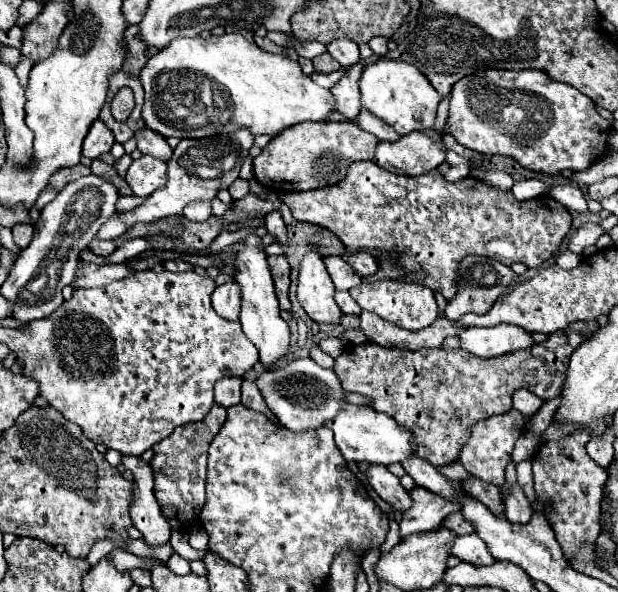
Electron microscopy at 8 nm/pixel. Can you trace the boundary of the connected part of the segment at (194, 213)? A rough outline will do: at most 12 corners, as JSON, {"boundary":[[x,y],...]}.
{"boundary":[[210,201],[190,203],[184,213],[190,221],[206,221]]}

